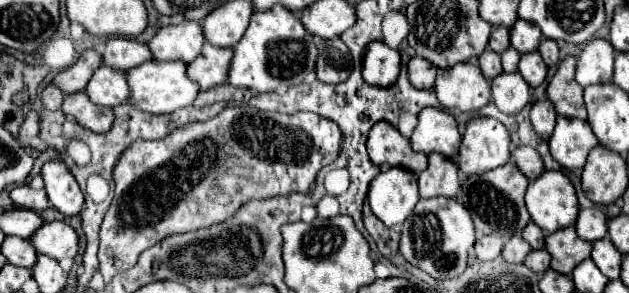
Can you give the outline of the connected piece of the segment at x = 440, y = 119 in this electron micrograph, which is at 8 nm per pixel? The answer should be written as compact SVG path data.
M426 107L418 113L418 125L410 137L412 149L420 153L442 153L444 157L456 159L460 149L460 131L456 119L444 111Z

